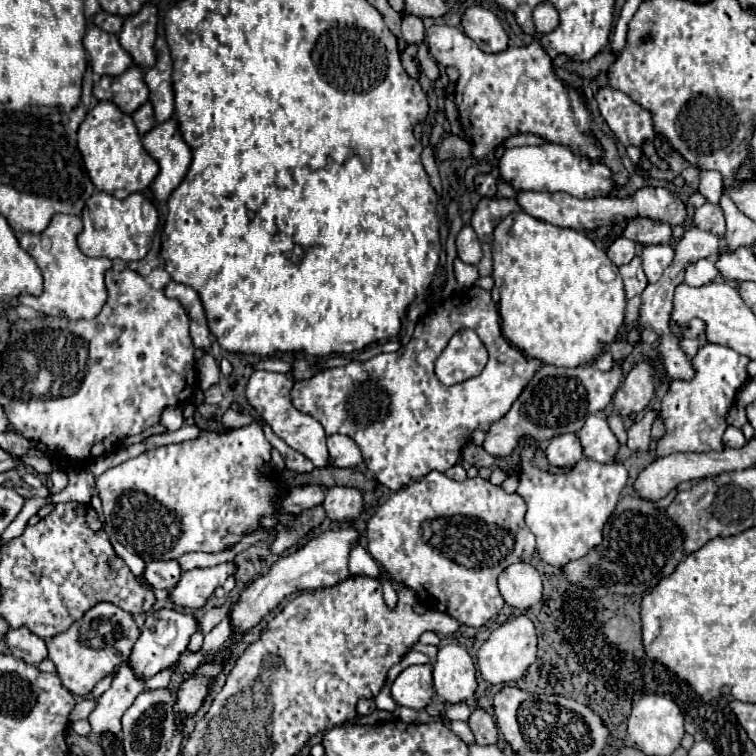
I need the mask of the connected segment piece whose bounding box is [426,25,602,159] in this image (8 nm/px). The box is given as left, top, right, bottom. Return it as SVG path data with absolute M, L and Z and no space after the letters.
M432 25L426 31L426 41L438 63L454 65L460 71L454 89L456 107L476 159L484 159L496 145L516 133L536 133L578 151L578 155L602 157L602 147L590 131L588 109L578 91L570 91L554 75L552 61L542 51L538 35L528 47L508 47L500 53L482 51L466 33L450 25Z

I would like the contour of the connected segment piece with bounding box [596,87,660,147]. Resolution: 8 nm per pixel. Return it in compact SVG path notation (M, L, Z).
M604 87L598 91L596 99L602 117L606 119L608 127L624 147L628 145L640 147L642 141L660 137L652 131L650 113L636 105L628 95L612 87Z

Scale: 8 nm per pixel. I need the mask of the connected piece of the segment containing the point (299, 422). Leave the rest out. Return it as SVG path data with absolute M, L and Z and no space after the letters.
M254 371L250 379L246 381L246 401L258 411L260 419L270 425L270 429L292 449L306 455L316 467L328 465L328 451L326 451L326 433L322 425L316 419L310 419L310 415L302 415L290 399L290 389L294 387L294 379L284 373L272 373L272 371Z

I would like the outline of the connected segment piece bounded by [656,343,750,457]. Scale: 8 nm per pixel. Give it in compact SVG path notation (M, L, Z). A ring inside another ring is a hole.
M708 343L700 347L698 355L692 359L696 375L694 383L672 381L668 393L662 399L660 417L666 423L666 435L658 441L656 453L658 457L682 451L682 453L702 453L702 451L720 451L722 435L728 427L726 423L726 407L736 401L736 393L750 377L746 373L746 365L750 359L726 345Z

